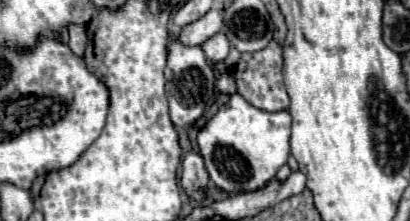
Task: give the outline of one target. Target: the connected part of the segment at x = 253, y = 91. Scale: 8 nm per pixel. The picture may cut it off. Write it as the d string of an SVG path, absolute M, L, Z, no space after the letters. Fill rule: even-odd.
M270 43L266 49L256 53L242 53L236 71L236 91L254 107L262 111L284 111L288 109L288 93L284 87L284 75L282 75L282 47L278 43Z

